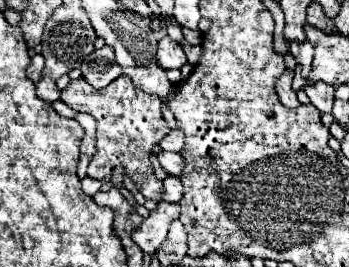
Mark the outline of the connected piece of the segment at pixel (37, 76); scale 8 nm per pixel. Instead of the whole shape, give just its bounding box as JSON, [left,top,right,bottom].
[26,53,44,83]

